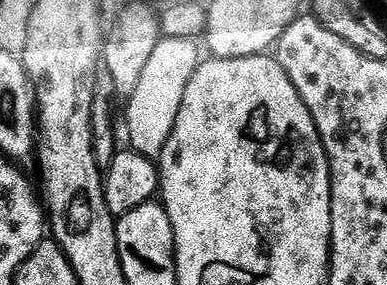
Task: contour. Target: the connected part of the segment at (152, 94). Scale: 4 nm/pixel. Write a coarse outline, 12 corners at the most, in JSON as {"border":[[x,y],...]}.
{"border":[[164,36],[128,96],[128,144],[152,159],[201,64],[194,38]]}

